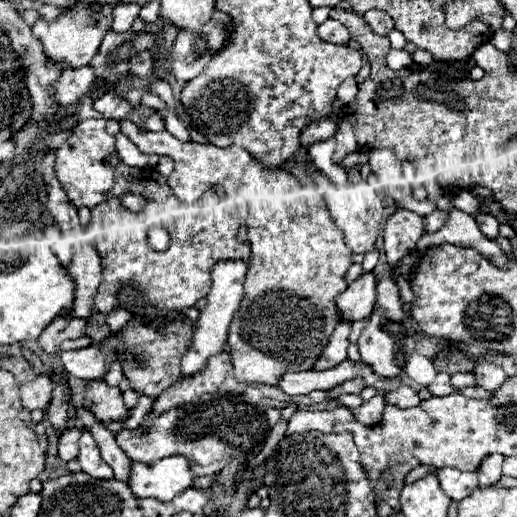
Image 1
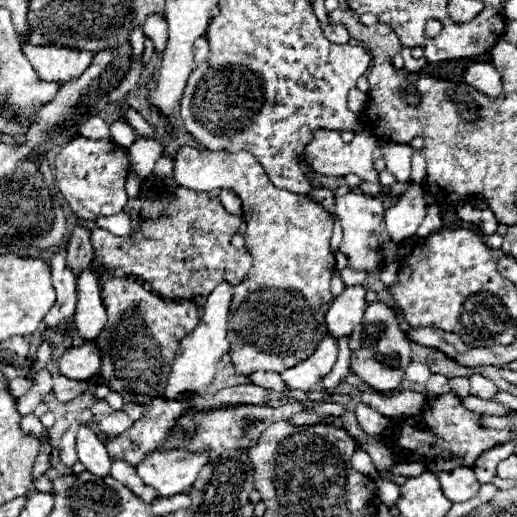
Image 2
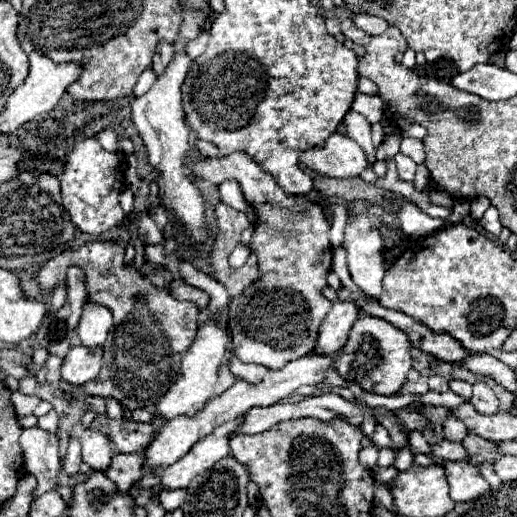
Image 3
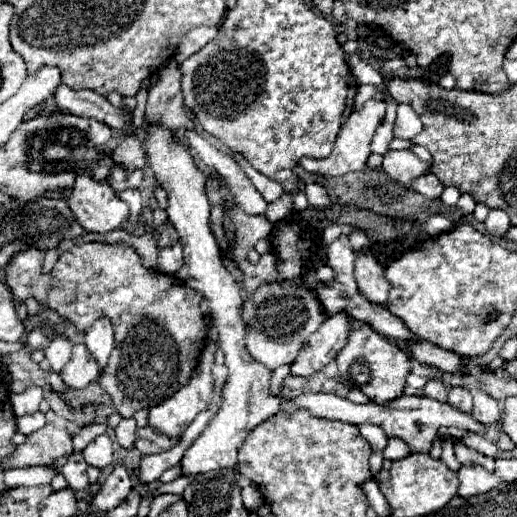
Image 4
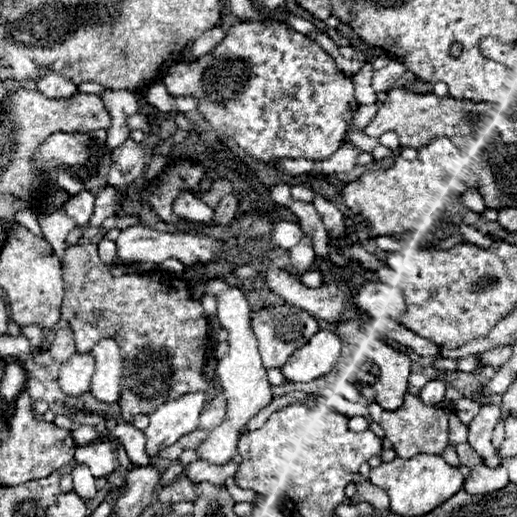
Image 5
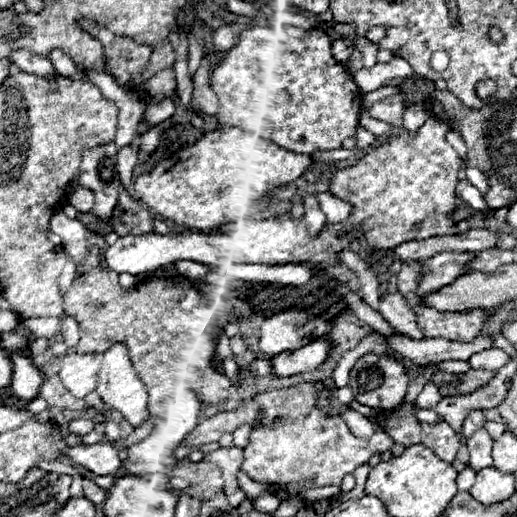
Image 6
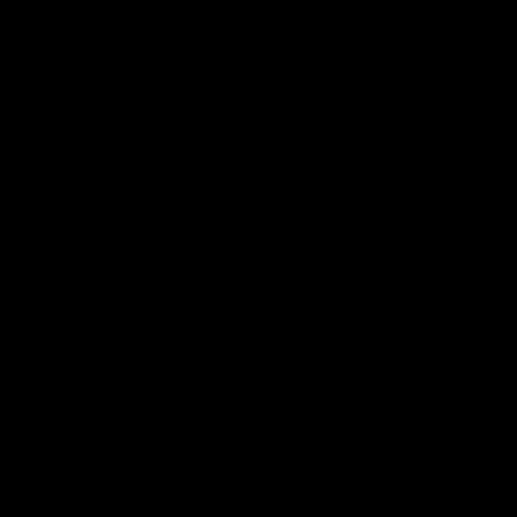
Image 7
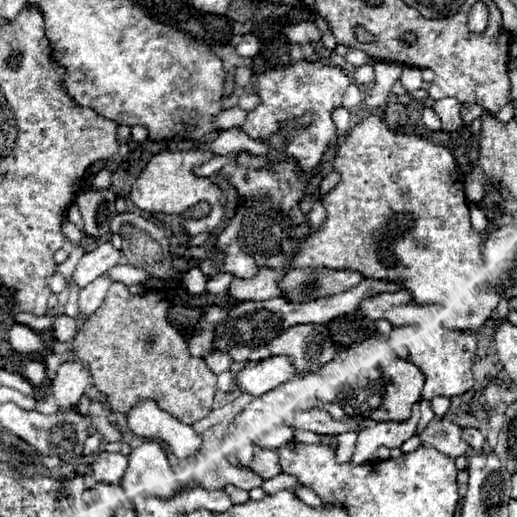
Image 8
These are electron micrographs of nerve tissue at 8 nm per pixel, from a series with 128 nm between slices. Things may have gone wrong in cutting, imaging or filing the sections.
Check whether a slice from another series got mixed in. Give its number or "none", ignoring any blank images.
none

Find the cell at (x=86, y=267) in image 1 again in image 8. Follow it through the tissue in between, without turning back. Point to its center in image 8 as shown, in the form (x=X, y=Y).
(x=146, y=420)

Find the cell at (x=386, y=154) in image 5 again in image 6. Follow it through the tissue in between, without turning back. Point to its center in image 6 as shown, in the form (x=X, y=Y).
(x=366, y=140)

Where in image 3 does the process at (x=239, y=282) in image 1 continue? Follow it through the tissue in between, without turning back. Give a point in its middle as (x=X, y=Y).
(x=195, y=386)

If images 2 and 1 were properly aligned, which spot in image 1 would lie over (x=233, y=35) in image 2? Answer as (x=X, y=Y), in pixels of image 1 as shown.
(x=228, y=36)

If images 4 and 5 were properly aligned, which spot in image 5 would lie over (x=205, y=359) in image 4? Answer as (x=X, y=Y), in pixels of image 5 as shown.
(x=203, y=363)

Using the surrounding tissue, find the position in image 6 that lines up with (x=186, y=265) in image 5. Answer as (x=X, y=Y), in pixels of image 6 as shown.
(x=187, y=264)

